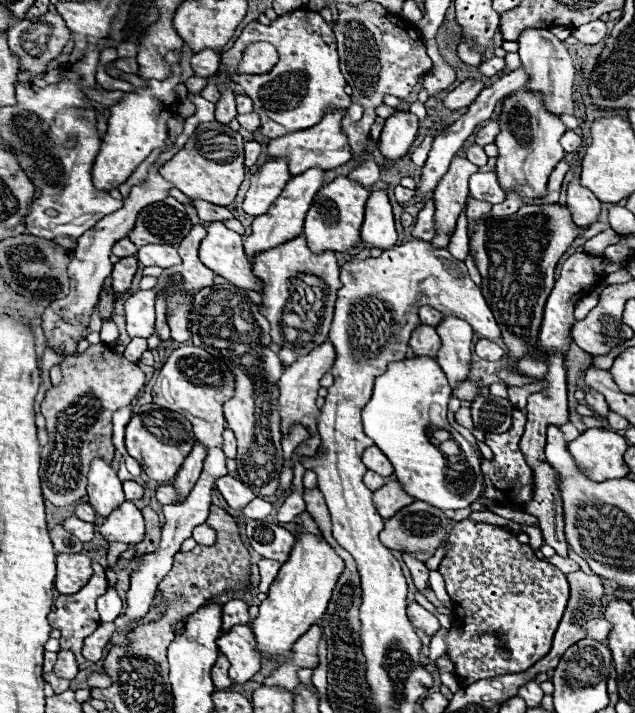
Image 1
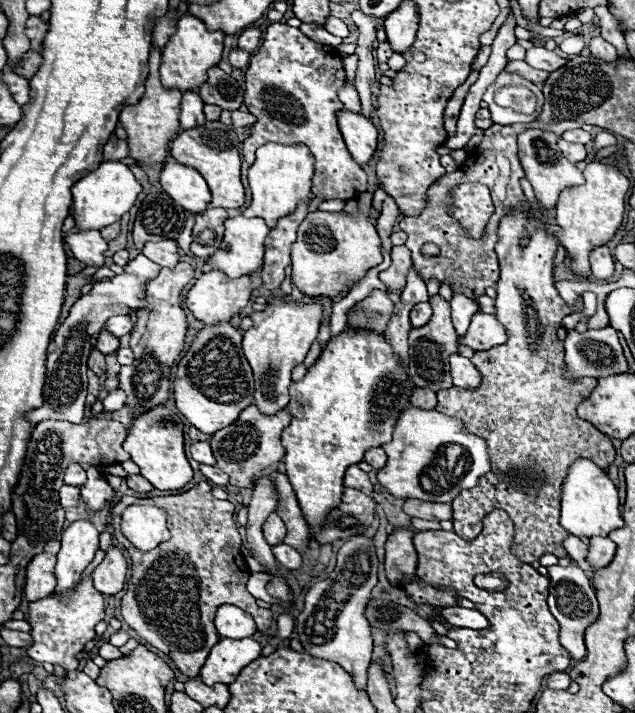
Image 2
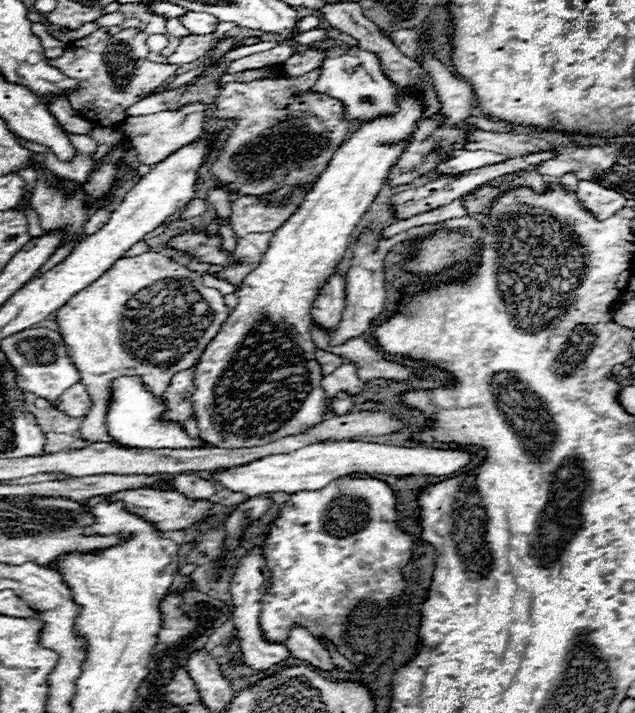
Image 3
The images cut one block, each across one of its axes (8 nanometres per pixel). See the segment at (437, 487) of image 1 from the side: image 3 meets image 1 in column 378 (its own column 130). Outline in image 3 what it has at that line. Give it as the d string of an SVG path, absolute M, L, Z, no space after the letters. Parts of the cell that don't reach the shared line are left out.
M120 376L112 380L110 390L112 390L112 402L106 414L106 428L114 444L126 448L150 448L150 450L160 450L160 448L178 450L178 448L208 446L204 440L190 438L180 424L162 422L160 416L166 410L164 400L156 398L138 376Z

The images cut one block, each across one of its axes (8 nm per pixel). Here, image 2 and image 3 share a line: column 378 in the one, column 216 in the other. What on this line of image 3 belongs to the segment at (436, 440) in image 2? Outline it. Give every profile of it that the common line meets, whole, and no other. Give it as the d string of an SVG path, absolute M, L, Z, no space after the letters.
M340 440L332 444L308 444L300 450L288 454L272 454L252 464L242 464L236 468L222 468L212 474L212 480L224 486L230 492L240 492L244 498L264 496L274 492L300 492L300 490L318 490L328 482L348 476L348 474L386 474L386 476L410 476L410 474L426 474L426 476L452 476L462 472L462 468L472 460L476 450L434 450L424 446L402 448L402 446L386 446L372 442L352 442Z

